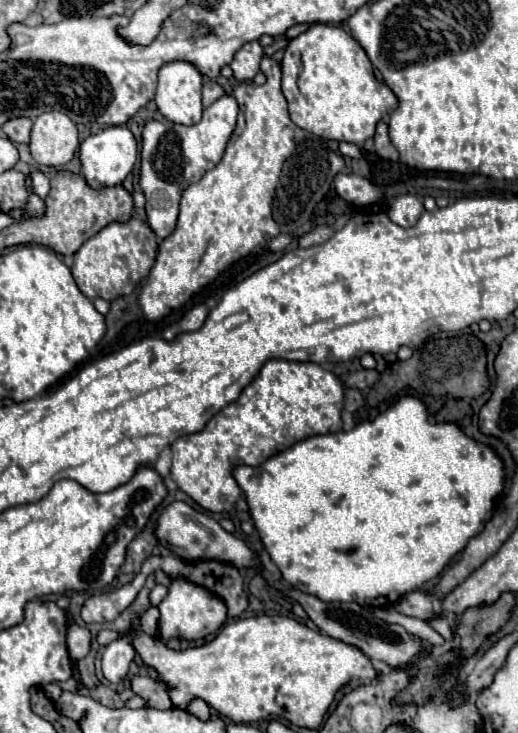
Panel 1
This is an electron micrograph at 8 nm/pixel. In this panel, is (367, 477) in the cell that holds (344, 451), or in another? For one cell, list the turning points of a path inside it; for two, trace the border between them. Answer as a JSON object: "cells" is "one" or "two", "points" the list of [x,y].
{"cells":"one","points":[[360,464]]}

